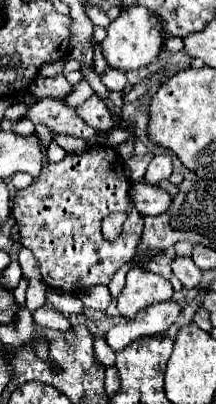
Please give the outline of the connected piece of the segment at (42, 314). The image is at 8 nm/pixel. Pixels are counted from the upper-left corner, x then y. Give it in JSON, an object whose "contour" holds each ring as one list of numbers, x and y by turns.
{"contour":[[44,306,44,308,36,310,34,320,42,328,52,328,52,330,60,330,60,332,70,332,72,330,70,320,64,314,60,314,58,310,50,308,50,306]]}

